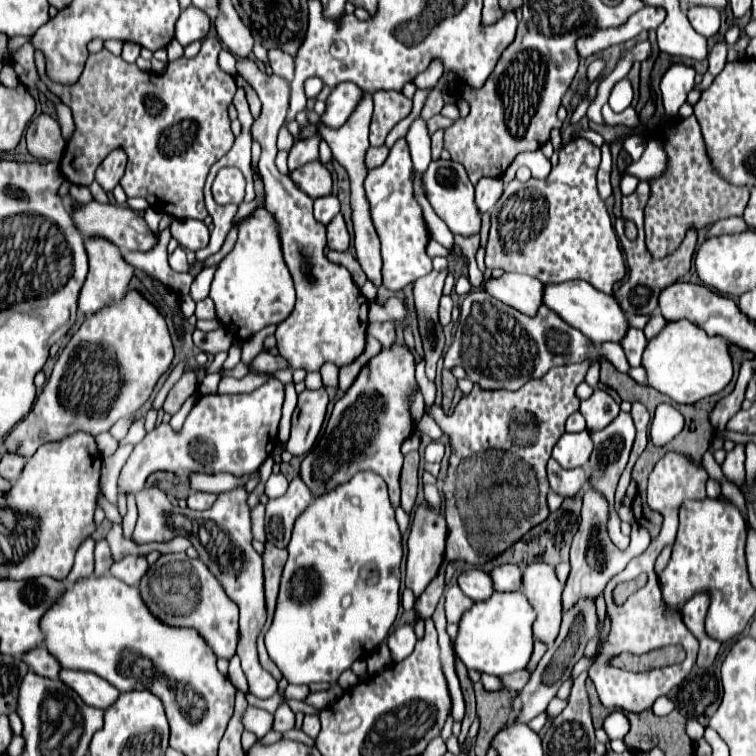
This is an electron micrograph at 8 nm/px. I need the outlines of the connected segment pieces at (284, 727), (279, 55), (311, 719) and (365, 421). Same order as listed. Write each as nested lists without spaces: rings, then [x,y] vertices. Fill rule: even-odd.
[[[284,703],[278,707],[278,711],[274,713],[274,725],[272,729],[278,731],[278,733],[284,733],[284,731],[290,731],[294,727],[294,713],[292,709]]]
[[[270,49],[268,57],[270,57],[270,67],[272,67],[274,75],[278,75],[286,81],[294,79],[294,57],[290,57],[288,53],[282,53],[280,49]]]
[[[306,715],[306,717],[304,717],[302,731],[304,731],[308,737],[316,739],[318,733],[320,733],[320,721],[318,721],[318,715]]]
[[[404,345],[380,349],[380,353],[362,367],[352,387],[336,401],[324,437],[300,465],[302,481],[308,485],[312,497],[322,497],[322,493],[336,489],[344,481],[350,481],[354,473],[374,471],[386,481],[392,507],[400,507],[398,479],[404,461],[400,447],[414,433],[414,419],[410,417],[410,405],[418,393],[414,369],[414,355]]]

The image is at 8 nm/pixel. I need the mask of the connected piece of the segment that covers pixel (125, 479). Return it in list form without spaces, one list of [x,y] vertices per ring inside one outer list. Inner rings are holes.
[[[278,379],[264,383],[262,387],[254,389],[252,393],[200,397],[198,403],[194,405],[194,409],[190,411],[190,415],[186,417],[180,433],[174,433],[174,429],[170,429],[170,425],[158,425],[134,447],[130,459],[126,461],[126,465],[120,473],[118,489],[122,493],[138,493],[144,487],[148,475],[156,473],[156,471],[172,471],[172,473],[220,473],[220,471],[224,471],[224,473],[232,473],[236,477],[258,471],[258,467],[276,447],[282,405],[284,405],[284,383],[280,383]]]

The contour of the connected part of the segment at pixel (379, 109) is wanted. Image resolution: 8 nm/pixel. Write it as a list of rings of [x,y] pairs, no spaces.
[[[376,91],[374,93],[374,115],[370,125],[370,145],[384,145],[390,129],[402,121],[412,111],[412,99],[404,97],[400,91]]]

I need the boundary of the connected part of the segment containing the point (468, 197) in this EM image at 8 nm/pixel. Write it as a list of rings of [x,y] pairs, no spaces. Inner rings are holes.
[[[432,161],[428,171],[424,173],[424,181],[426,181],[426,197],[430,201],[430,205],[434,207],[434,211],[438,213],[438,217],[448,225],[448,229],[454,235],[462,235],[462,237],[470,237],[470,235],[478,235],[480,233],[480,213],[478,207],[474,203],[474,185],[470,183],[466,169],[460,163],[454,161]]]

